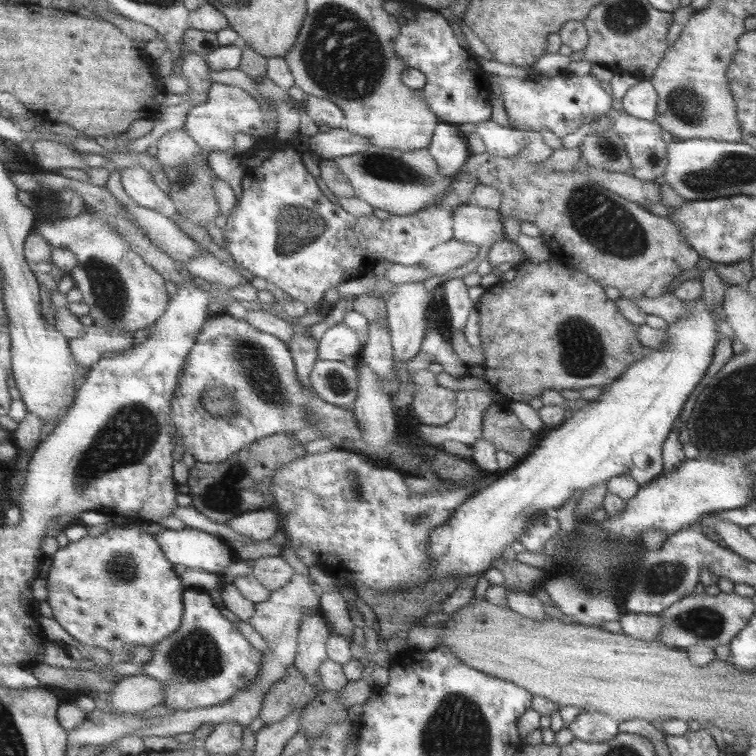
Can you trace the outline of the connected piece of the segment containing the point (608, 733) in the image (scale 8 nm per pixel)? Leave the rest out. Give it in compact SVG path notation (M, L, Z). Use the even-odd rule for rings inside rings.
M583 710L572 718L568 728L573 738L583 742L605 742L617 733L618 722L606 714Z

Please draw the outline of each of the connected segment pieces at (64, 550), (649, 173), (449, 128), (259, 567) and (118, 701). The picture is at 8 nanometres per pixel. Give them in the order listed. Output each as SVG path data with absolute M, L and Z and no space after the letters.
M132 522L129 526L123 528L113 526L113 528L99 534L97 537L85 536L85 538L82 538L77 542L69 542L51 557L51 568L45 579L48 588L47 599L52 606L54 620L59 622L73 638L81 642L81 644L86 644L86 647L89 650L96 646L108 650L115 661L123 660L125 662L133 662L132 650L134 646L141 644L143 646L154 647L157 643L165 640L172 634L175 634L177 629L180 628L185 614L184 592L188 587L183 584L181 576L175 572L173 562L170 562L168 556L164 554L164 551L161 548L161 542L157 540L157 536L145 532L145 528L140 526L139 523Z
M614 107L604 115L623 141L631 162L628 173L639 180L657 181L667 165L667 144L661 138L662 128L655 121L641 120L625 111L619 113Z
M441 121L429 152L439 164L441 174L455 176L462 172L465 162L472 156L467 144L467 136L457 128L457 124Z
M281 556L257 559L253 568L252 573L271 591L286 587L295 574L293 566Z
M145 674L125 676L104 699L108 703L107 709L114 712L140 714L165 702L165 688L157 678Z

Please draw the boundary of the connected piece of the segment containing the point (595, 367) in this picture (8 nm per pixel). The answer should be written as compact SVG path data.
M555 257L534 264L530 261L523 262L517 267L516 277L511 282L500 280L496 285L485 289L477 308L481 314L481 337L482 347L485 350L487 359L484 366L484 378L493 385L493 388L504 396L507 401L519 401L529 403L533 397L541 396L543 390L556 390L560 392L563 389L579 390L588 386L608 386L635 360L640 360L648 354L649 349L639 345L636 338L636 328L630 324L619 312L613 301L604 296L603 288L595 283L588 275L583 272L573 270L571 267L562 265Z

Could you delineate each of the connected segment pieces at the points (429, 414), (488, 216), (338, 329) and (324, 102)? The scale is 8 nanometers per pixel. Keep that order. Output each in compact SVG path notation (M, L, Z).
M430 368L413 372L411 382L416 386L411 404L415 420L421 424L444 426L457 417L457 391L439 386L437 374Z
M478 204L460 205L455 209L454 238L485 246L506 238L505 217L498 209L486 209Z
M343 322L329 328L319 341L318 358L335 361L345 361L349 357L357 359L364 348L359 340L360 332Z
M320 94L307 95L301 105L307 108L308 116L317 124L330 128L347 129L347 118L343 108L336 102L323 98Z

